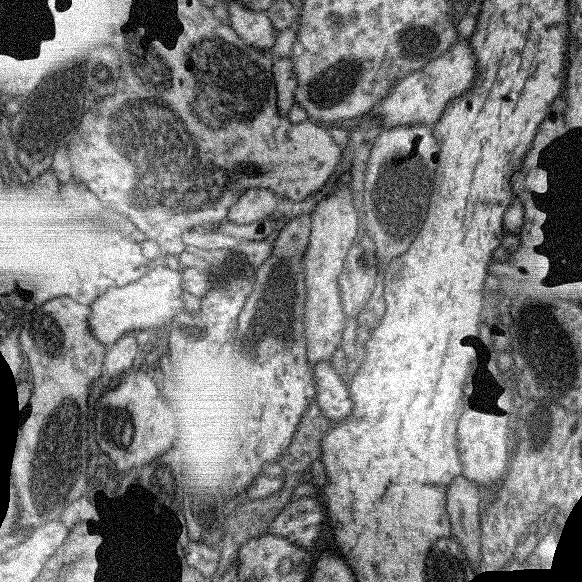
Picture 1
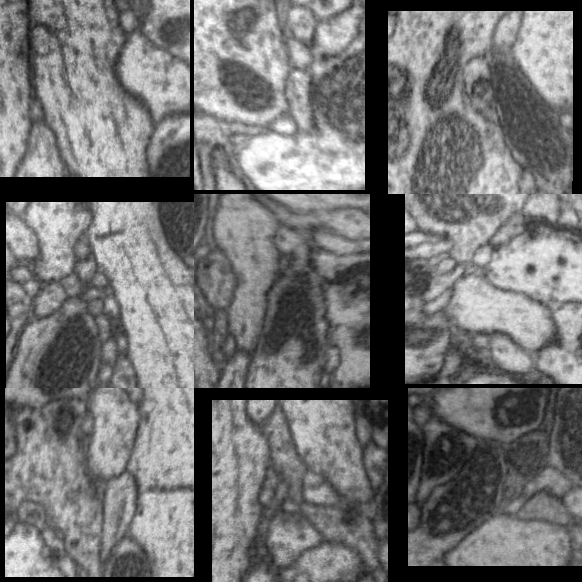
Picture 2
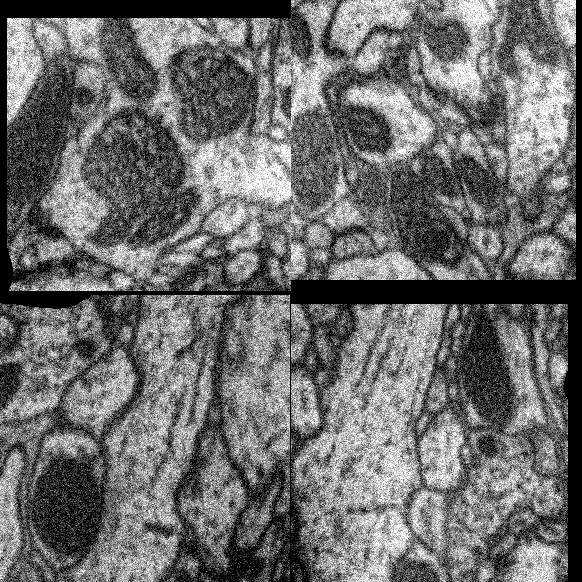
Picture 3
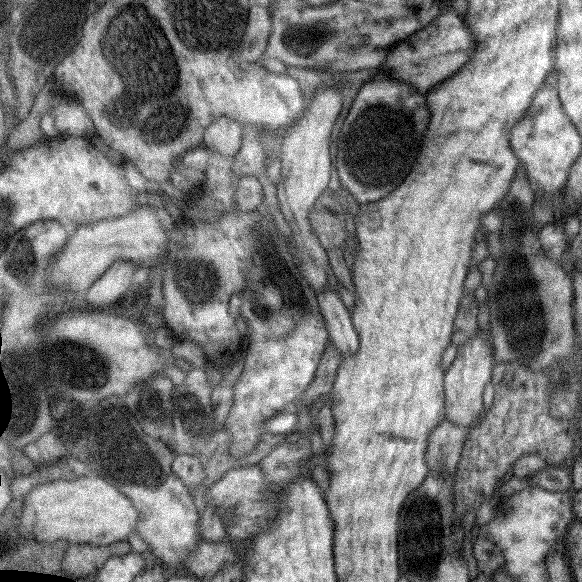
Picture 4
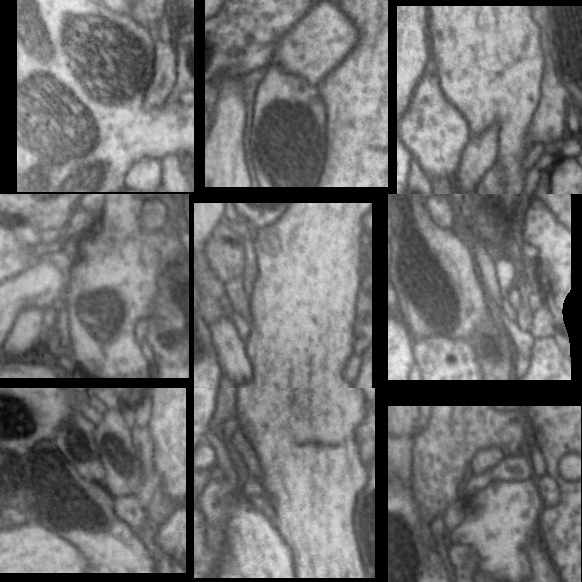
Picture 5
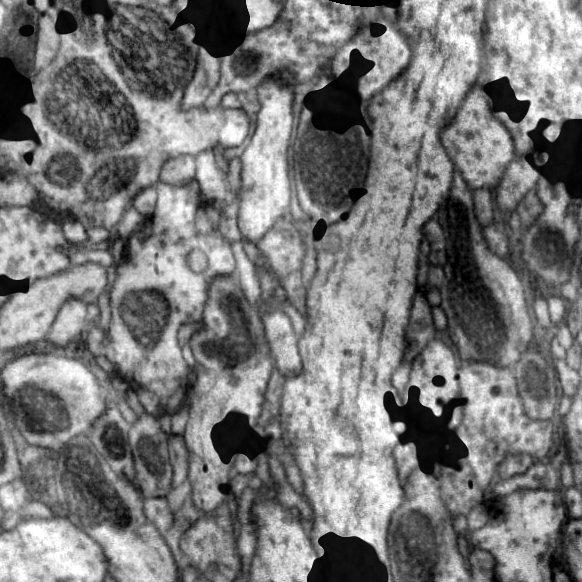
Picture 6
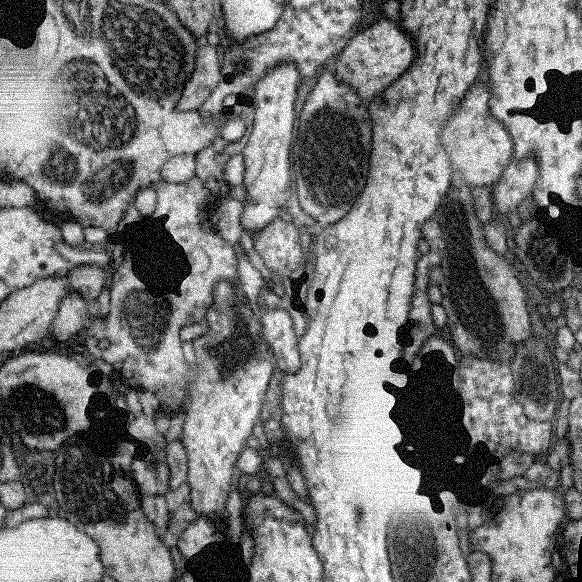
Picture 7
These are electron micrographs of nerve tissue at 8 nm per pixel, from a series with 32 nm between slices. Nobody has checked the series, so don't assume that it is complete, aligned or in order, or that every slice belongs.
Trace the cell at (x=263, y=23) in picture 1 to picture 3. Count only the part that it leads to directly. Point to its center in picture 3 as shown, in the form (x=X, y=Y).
(x=234, y=31)

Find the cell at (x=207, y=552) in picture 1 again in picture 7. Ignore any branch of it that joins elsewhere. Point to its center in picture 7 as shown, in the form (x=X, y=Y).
(x=155, y=507)

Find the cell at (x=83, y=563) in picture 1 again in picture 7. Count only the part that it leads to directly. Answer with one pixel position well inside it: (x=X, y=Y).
(x=50, y=553)

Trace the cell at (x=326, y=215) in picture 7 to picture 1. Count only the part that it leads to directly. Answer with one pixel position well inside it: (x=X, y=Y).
(x=401, y=173)

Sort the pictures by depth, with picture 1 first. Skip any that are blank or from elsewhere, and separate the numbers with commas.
1, 2, 3, 4, 5, 6, 7

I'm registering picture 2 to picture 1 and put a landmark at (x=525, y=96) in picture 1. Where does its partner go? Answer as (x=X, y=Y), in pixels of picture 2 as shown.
(x=69, y=100)

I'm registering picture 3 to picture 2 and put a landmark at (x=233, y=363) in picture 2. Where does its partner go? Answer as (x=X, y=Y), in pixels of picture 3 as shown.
(x=304, y=385)

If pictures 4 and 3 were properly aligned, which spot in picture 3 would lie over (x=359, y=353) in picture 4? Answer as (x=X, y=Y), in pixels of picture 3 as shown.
(x=320, y=430)

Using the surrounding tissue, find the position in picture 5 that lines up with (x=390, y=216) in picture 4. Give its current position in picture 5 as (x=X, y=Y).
(x=287, y=237)

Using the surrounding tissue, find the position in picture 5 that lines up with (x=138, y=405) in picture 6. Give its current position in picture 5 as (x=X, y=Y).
(x=99, y=404)

